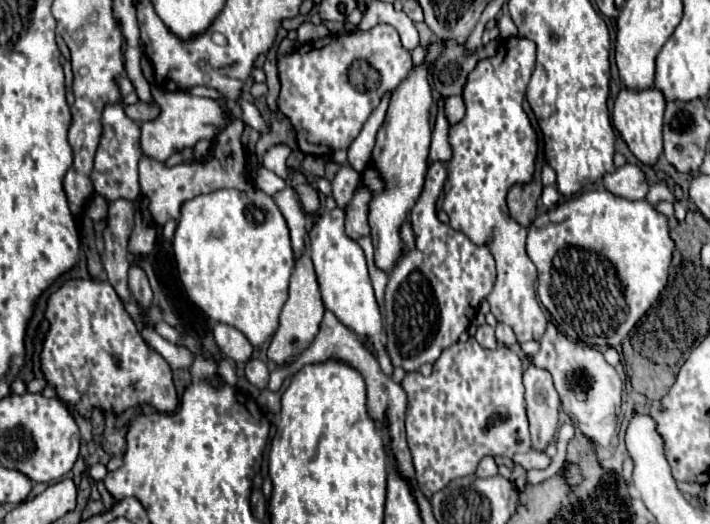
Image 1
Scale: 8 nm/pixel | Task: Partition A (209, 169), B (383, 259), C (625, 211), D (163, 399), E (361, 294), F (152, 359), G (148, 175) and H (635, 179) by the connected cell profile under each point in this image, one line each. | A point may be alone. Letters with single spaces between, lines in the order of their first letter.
A G
B
C
D F
E
H

